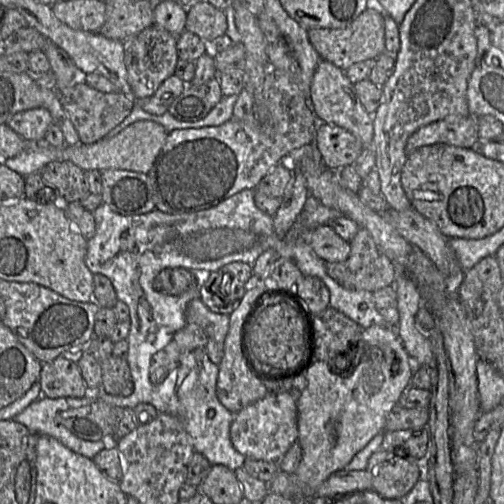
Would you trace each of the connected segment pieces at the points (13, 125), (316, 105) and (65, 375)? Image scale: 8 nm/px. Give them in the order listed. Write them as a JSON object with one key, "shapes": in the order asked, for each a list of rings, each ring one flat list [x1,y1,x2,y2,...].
{"shapes":[[[45,108,19,112,6,122,14,132,27,141,44,139,52,123,52,116]],[[321,59,315,70,310,87,310,103,320,123,334,124,350,131,361,140,364,148,373,142,373,115,368,113,362,106,355,92,355,84,349,80,345,71,329,61]],[[62,356,43,363,40,373,41,390,49,398,82,398,88,387,77,363]]]}

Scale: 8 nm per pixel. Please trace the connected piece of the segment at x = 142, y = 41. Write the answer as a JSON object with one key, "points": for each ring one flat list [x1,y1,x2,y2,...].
{"points":[[153,24,123,41,127,80,136,99,152,97,166,79,175,75,179,60,177,40,178,37]]}

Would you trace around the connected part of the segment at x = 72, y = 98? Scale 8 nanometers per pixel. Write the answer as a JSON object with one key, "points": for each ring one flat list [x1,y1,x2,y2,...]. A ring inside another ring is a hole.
{"points":[[79,83,65,89,57,89,60,103,71,120,81,144,92,144,105,137,132,111,135,101,121,92,103,93,86,83]]}

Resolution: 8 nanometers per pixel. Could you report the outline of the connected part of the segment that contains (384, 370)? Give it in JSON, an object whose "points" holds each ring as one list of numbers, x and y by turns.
{"points":[[379,325,363,329,351,354,352,358,339,361,339,367,333,361,333,366,342,369,342,373,334,372,326,361,314,361,305,373,307,386,297,400,298,443,302,449,302,460,294,474,312,490,316,490,333,472,345,469,360,450,377,434,384,432,387,415,399,404,406,386,412,383,414,359,405,350,395,330]]}

